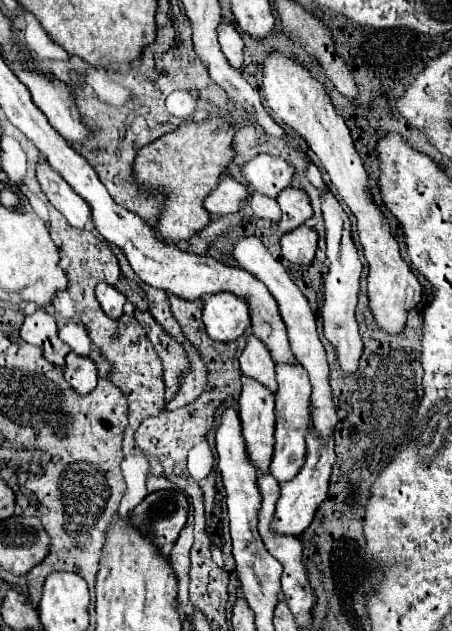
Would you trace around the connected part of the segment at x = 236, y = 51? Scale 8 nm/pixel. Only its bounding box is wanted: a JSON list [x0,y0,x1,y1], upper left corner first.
[218,23,244,69]

